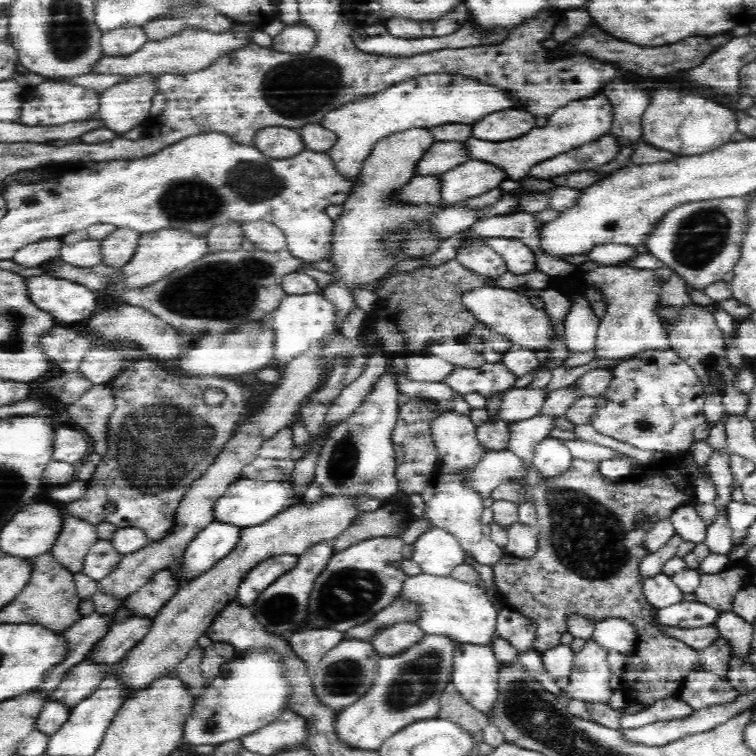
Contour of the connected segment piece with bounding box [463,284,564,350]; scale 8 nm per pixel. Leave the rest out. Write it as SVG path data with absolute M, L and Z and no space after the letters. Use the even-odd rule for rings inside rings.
M486 284L483 287L469 290L464 294L463 302L479 322L495 330L498 334L502 334L514 345L538 350L544 349L554 339L563 342L564 320L560 324L555 324L544 309L538 309L530 303L529 297L516 294L510 289Z

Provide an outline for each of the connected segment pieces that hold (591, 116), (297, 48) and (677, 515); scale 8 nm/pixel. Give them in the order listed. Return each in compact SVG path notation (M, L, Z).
M598 93L562 106L522 137L501 142L471 137L466 141L466 148L469 148L470 160L492 163L505 170L509 179L519 181L528 176L532 166L605 137L611 132L613 116L613 106L610 106L610 101L602 93Z
M303 23L286 25L283 30L273 37L271 49L290 54L310 52L317 43L317 34L313 28Z
M686 504L674 510L671 514L671 523L685 541L696 544L705 542L707 535L706 524L700 519L693 504Z

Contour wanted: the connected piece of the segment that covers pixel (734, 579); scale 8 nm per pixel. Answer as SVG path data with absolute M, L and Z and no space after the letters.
M746 563L732 564L718 574L701 573L700 586L694 594L697 601L719 612L732 612L737 593L747 586L752 576L753 568Z

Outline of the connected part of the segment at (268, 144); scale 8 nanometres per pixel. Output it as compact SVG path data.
M272 126L258 130L254 147L266 157L274 159L291 158L306 150L298 130Z

